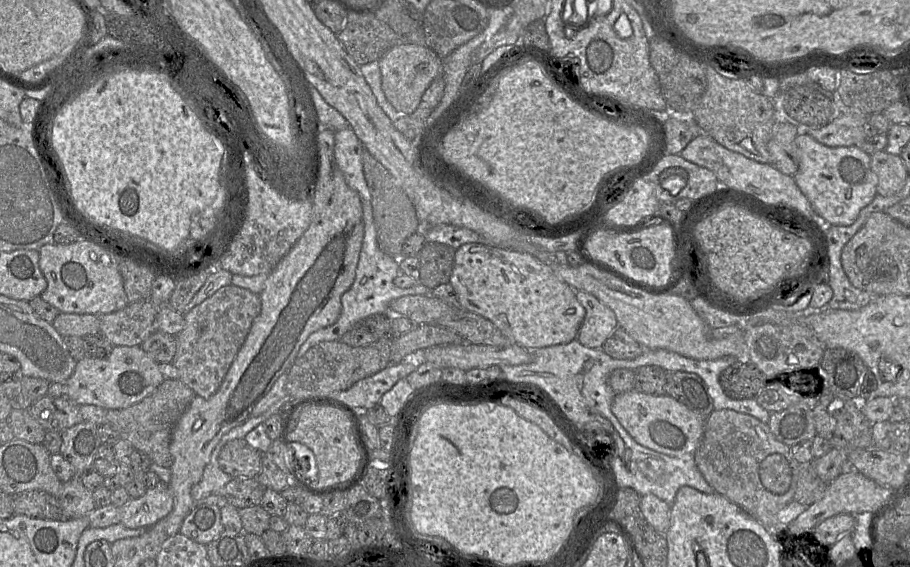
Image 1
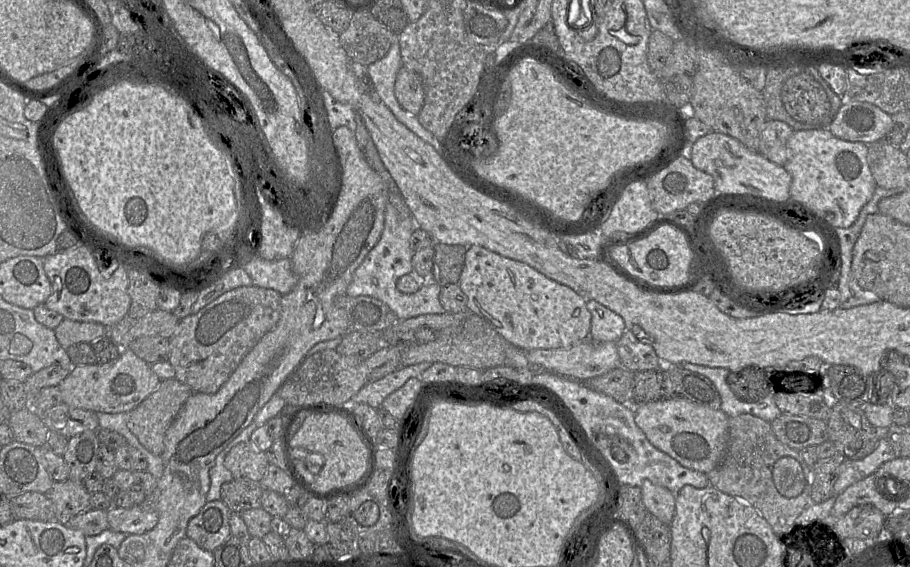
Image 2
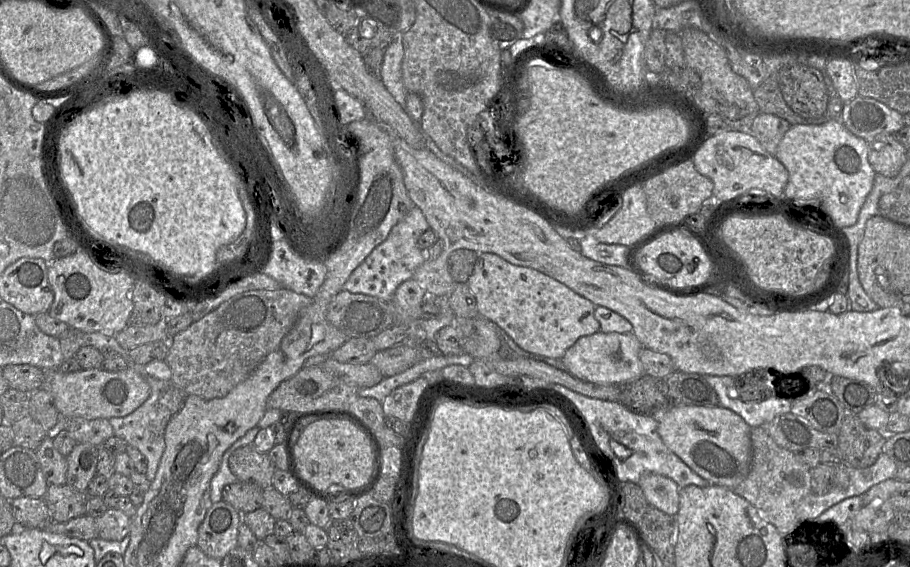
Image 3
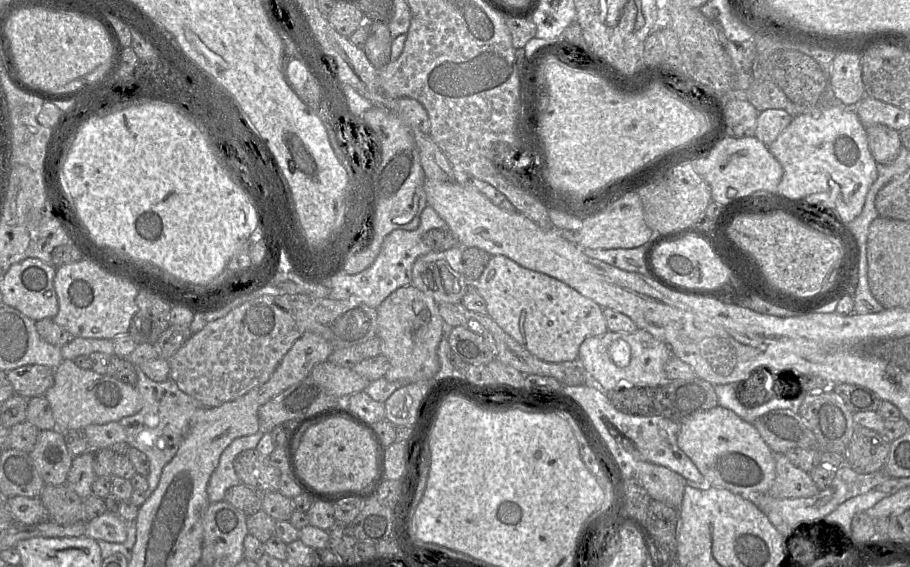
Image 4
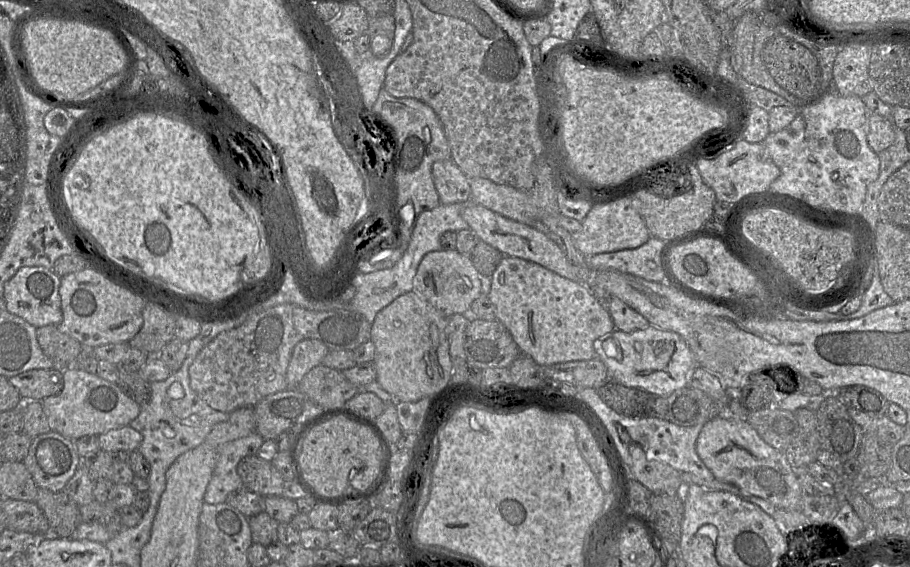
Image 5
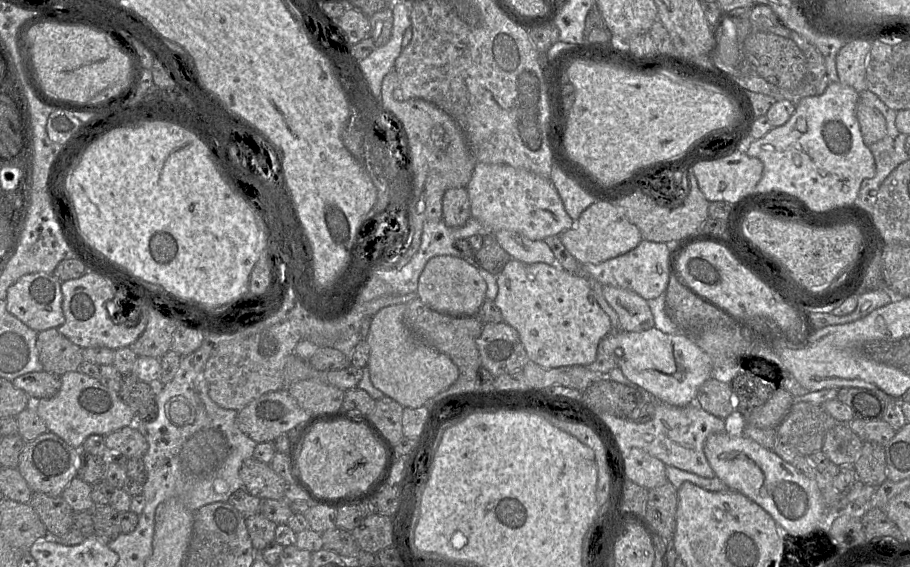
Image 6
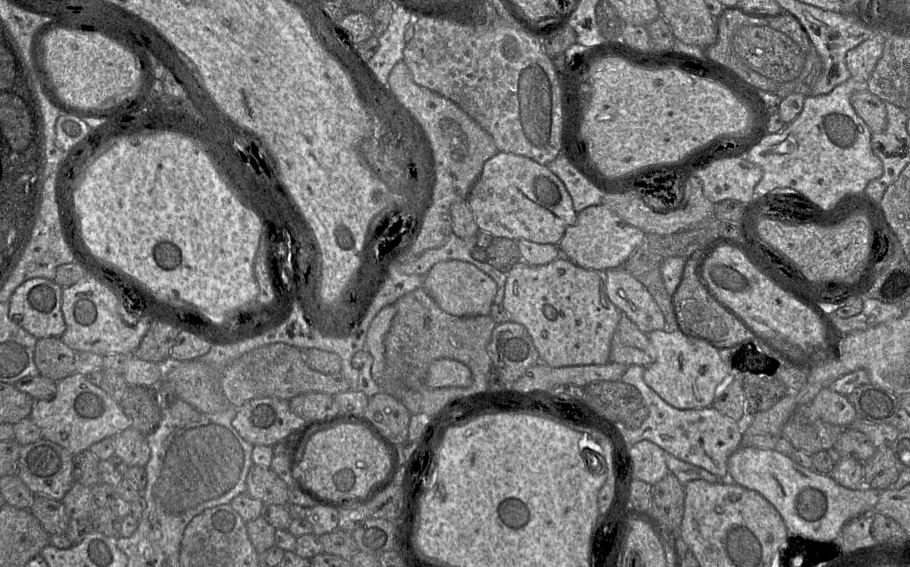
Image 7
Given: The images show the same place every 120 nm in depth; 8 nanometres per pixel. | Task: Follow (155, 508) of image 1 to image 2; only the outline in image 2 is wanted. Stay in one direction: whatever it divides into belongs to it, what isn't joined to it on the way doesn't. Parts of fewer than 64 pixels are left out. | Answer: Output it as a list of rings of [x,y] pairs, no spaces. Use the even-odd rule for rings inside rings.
[[[133,505],[131,508],[113,506],[107,511],[109,529],[125,534],[144,534],[158,523],[158,512],[154,509]]]

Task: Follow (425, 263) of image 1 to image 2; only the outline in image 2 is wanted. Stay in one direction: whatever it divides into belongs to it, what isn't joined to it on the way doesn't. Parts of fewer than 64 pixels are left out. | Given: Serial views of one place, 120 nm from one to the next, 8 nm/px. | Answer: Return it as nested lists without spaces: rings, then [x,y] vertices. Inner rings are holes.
[[[435,242],[431,279],[428,280],[434,280],[442,287],[458,284],[465,266],[468,247]]]

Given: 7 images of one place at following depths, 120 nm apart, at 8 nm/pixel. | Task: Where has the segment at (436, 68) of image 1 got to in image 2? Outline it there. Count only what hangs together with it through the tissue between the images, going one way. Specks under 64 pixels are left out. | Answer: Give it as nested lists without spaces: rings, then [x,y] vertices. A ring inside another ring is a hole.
[[[401,67],[394,85],[399,104],[407,111],[417,115],[424,103],[424,87],[420,75]]]

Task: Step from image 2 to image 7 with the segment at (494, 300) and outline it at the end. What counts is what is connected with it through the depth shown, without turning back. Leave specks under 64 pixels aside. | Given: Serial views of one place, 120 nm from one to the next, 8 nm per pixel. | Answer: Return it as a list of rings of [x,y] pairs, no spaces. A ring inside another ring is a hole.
[[[560,250],[559,257],[546,265],[532,266],[522,260],[507,273],[503,306],[509,312],[511,321],[527,329],[541,362],[550,367],[566,367],[603,365],[610,361],[611,342],[621,318],[621,310],[606,293],[604,273],[575,265]]]

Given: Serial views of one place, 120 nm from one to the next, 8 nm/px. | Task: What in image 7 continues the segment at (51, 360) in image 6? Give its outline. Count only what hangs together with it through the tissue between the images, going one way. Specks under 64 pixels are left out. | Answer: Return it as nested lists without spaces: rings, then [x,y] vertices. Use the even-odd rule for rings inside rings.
[[[61,337],[38,339],[34,361],[41,375],[58,382],[75,373],[76,351],[66,345]]]

